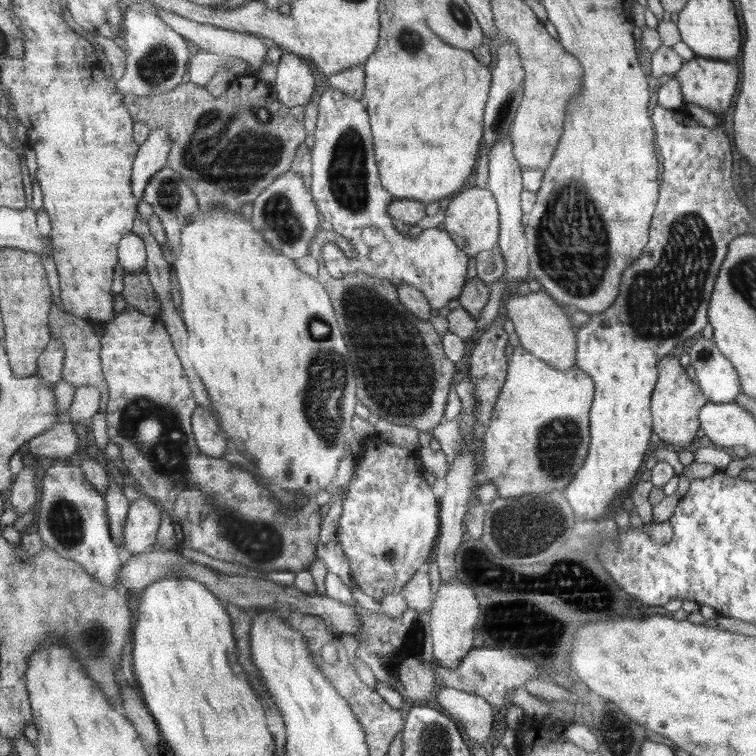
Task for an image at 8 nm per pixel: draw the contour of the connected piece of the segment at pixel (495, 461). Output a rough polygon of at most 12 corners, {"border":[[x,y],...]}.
{"border":[[508,349],[481,478],[563,490],[589,444],[593,383]]}

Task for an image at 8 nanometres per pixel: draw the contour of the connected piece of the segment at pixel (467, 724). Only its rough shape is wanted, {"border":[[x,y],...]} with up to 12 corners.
{"border":[[442,685],[435,700],[468,742],[490,737],[495,710],[485,700]]}

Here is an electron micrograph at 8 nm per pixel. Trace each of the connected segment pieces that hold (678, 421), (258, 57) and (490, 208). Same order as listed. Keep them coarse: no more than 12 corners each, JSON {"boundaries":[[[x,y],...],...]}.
{"boundaries":[[[670,355],[655,363],[652,432],[661,444],[695,440],[708,400]],[[156,5],[162,19],[201,50],[260,69],[259,35],[217,28]],[[469,185],[443,203],[468,256],[498,244],[493,193]]]}

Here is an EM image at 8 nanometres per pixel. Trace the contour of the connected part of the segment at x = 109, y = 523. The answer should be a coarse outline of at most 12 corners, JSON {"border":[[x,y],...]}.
{"border":[[70,461],[42,478],[37,532],[119,586],[133,502]]}

